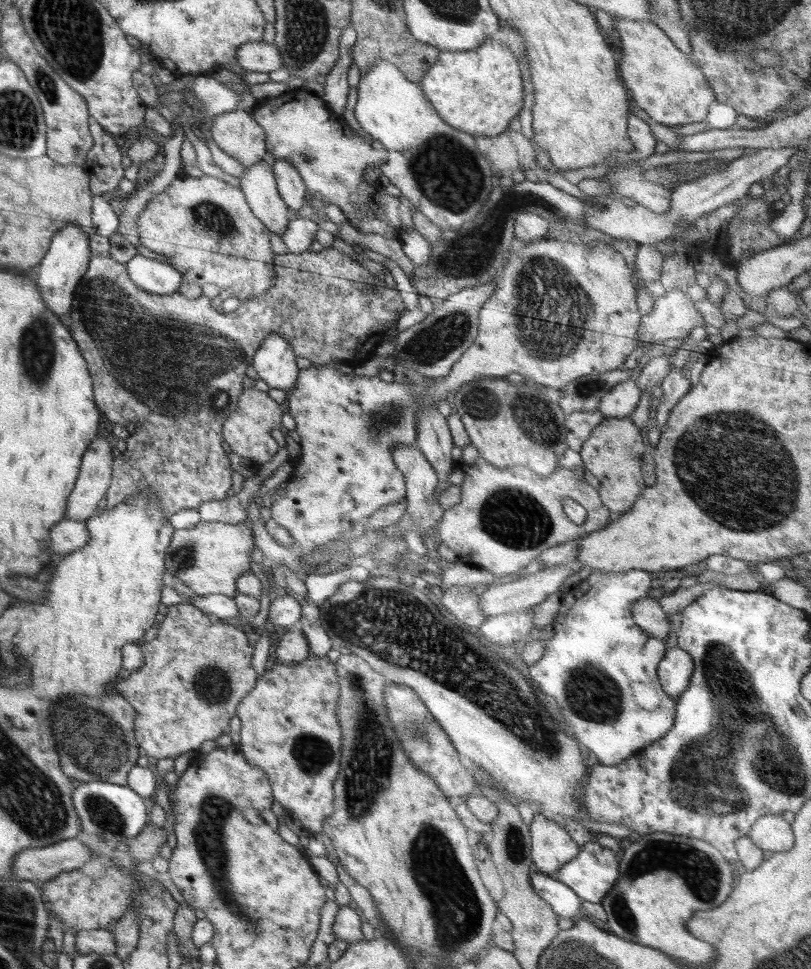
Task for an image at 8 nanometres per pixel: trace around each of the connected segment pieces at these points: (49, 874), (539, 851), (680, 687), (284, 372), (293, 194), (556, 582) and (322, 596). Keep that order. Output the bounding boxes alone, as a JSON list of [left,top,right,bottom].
[[10,840,93,882],[528,814,581,877],[658,646,693,701],[251,333,299,392],[272,158,306,214],[479,560,584,618],[303,564,374,605]]

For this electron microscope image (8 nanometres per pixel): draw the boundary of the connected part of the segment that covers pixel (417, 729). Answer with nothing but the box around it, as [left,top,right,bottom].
[383,682,476,798]

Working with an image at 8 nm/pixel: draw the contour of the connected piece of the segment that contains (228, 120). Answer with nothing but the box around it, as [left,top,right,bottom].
[210,109,266,168]

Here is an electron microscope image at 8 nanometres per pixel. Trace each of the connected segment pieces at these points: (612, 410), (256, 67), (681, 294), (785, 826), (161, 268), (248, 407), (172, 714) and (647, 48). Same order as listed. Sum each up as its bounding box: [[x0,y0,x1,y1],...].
[[597,372,642,419],[235,42,283,72],[638,288,706,351],[747,814,795,853],[126,254,183,294],[223,388,284,466],[114,603,259,760],[613,17,716,127]]

